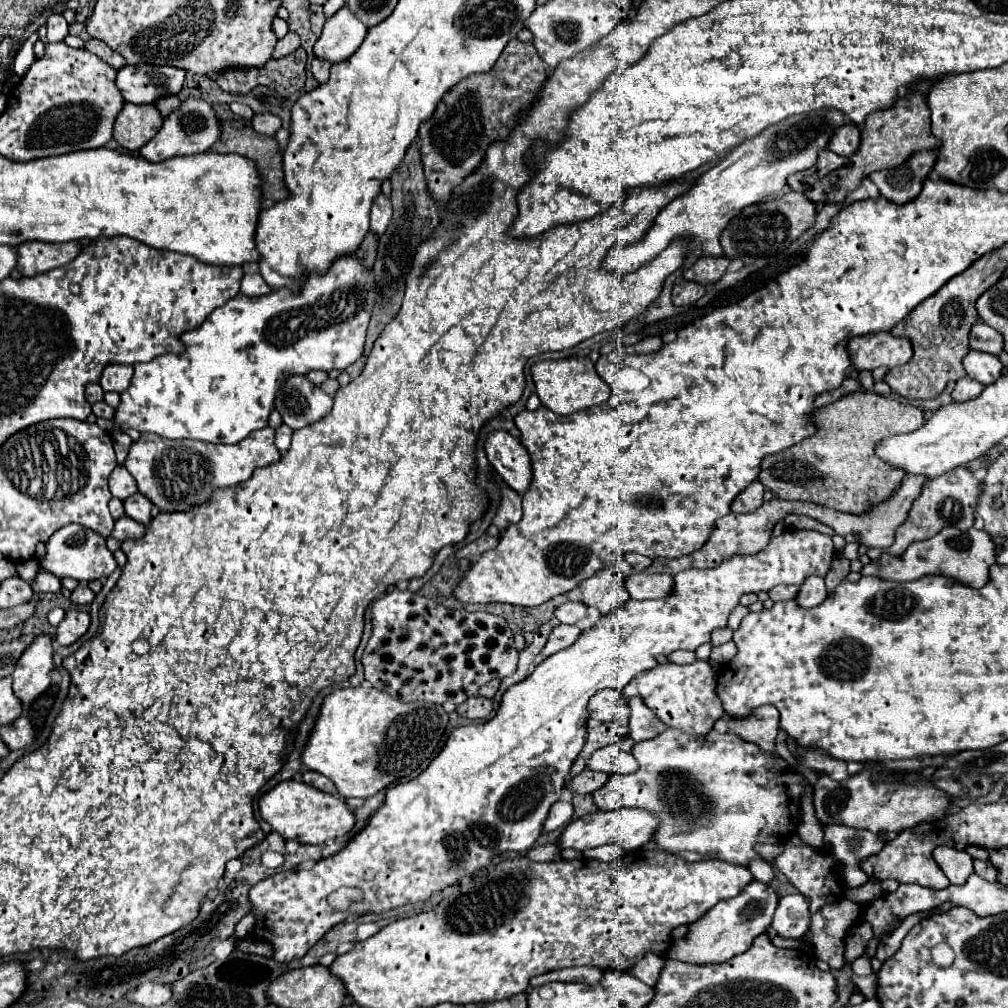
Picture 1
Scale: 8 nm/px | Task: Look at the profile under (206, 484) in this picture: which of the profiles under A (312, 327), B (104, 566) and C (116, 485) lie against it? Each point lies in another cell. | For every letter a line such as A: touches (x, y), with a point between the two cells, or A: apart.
A: touches (204, 441)
B: apart
C: touches (132, 476)

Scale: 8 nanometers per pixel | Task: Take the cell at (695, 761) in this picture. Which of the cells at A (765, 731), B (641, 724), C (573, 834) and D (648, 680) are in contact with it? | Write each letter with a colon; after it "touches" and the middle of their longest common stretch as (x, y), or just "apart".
A: touches (754, 743)
B: touches (650, 738)
C: touches (638, 808)
D: touches (689, 733)

